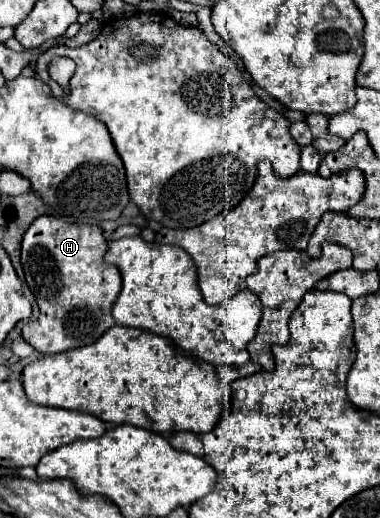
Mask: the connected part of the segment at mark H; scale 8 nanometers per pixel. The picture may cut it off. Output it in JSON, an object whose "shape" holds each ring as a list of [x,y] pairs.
{"shape":[[[42,215],[22,239],[22,267],[26,283],[36,297],[40,317],[22,327],[22,337],[40,353],[60,353],[84,347],[116,325],[112,305],[122,289],[118,267],[104,261],[108,241],[96,225],[66,223]]]}

